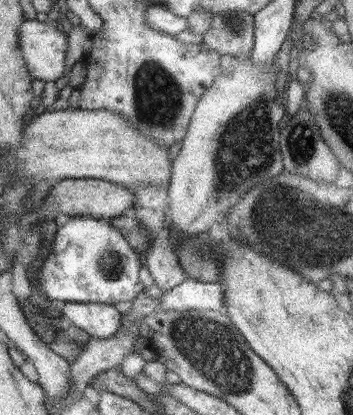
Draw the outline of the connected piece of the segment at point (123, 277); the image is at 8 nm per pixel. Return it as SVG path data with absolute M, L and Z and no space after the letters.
M73 215L59 221L49 253L37 269L35 283L51 300L112 306L118 301L130 302L145 289L138 278L141 258L109 220Z

